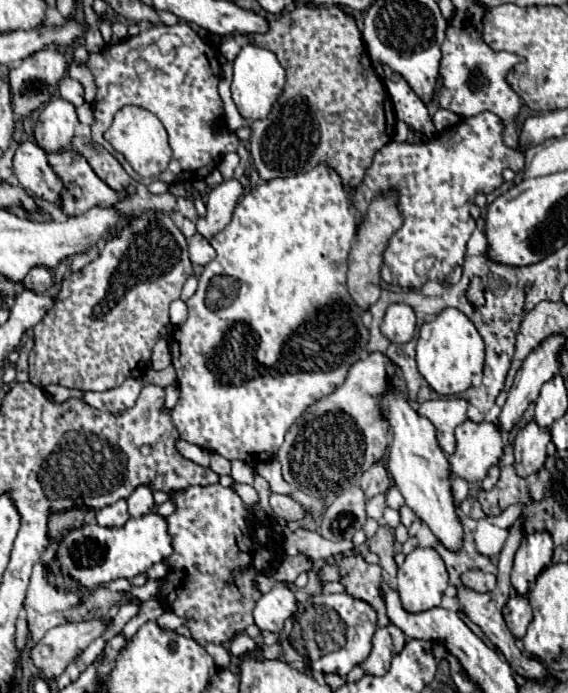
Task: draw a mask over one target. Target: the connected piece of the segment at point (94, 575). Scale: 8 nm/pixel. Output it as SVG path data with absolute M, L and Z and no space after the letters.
M153 511L141 517L131 517L123 527L101 527L97 523L87 523L73 529L57 547L55 557L45 565L57 567L63 575L71 575L81 585L93 589L99 583L111 583L121 577L133 579L139 573L147 573L155 563L167 559L171 551L167 519Z

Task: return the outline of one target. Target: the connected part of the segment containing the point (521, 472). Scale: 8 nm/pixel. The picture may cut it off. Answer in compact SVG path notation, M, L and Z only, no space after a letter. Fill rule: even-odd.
M535 421L527 423L523 429L519 429L513 449L515 449L515 469L519 477L529 477L533 473L539 473L547 459L547 443L551 441L551 435L547 429L537 427Z

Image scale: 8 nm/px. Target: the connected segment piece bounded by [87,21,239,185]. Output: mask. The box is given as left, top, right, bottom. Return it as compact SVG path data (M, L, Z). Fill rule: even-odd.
M177 23L177 25L157 25L149 27L137 37L129 37L121 43L107 45L99 53L89 53L87 67L95 75L95 85L97 85L97 95L93 101L93 125L91 125L91 139L105 147L111 155L117 157L117 161L123 165L123 169L139 183L149 185L153 179L143 179L127 161L121 153L105 141L105 131L109 129L115 113L123 109L125 105L137 105L141 109L151 111L157 115L157 119L163 123L163 127L169 133L169 145L171 145L171 161L165 171L159 173L159 179L165 183L195 183L205 179L219 163L219 159L235 151L239 145L239 139L225 129L221 137L213 135L213 123L219 123L223 117L223 101L219 97L217 85L219 85L219 65L215 61L215 47L209 41L203 41L187 23ZM171 33L181 39L181 47L171 51L169 55L163 55L155 41L163 35ZM145 47L145 49L137 49ZM135 59L145 59L135 63Z

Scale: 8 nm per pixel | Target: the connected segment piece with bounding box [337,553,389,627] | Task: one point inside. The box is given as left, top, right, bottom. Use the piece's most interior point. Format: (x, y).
(361, 580)

